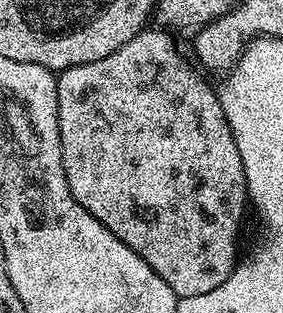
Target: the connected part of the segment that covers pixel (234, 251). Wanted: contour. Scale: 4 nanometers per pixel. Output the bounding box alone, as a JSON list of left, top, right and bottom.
[55,27,249,297]

